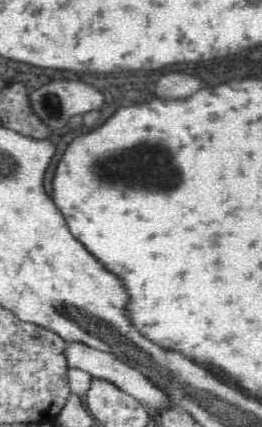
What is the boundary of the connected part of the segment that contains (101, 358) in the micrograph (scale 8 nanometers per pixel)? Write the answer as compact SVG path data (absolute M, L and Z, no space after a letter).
M76 341L68 342L64 349L64 353L66 354L68 367L78 367L90 373L94 378L110 381L119 389L122 389L149 407L161 409L176 407L176 405L170 401L168 395L158 389L150 379L147 379L141 372L129 367L126 363L119 361L113 354L93 349L87 344Z

